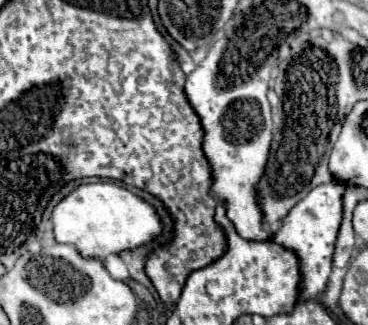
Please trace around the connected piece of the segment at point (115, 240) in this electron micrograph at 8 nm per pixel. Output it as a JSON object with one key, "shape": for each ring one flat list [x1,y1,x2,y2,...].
{"shape":[[104,181,76,187,52,209,50,219,58,243,70,243,84,257,96,259,104,259,106,255,120,253,124,249,134,249,148,243,162,231,162,223,150,203,142,201,124,187]]}

